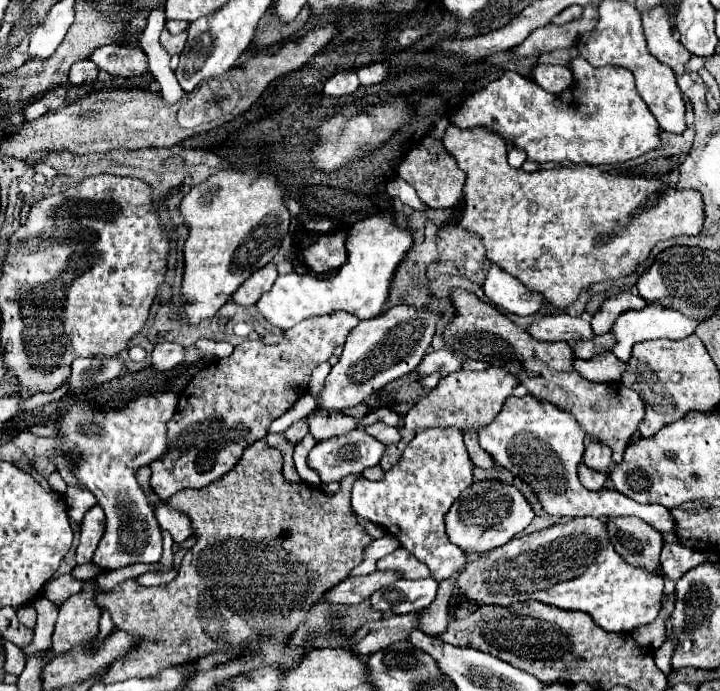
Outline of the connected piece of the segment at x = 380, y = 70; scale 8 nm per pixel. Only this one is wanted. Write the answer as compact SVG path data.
M369 64L369 66L363 66L363 68L359 68L357 70L357 76L359 76L359 80L361 80L361 84L363 86L369 86L369 84L377 84L377 82L381 82L385 76L387 76L387 68L383 66L383 64Z

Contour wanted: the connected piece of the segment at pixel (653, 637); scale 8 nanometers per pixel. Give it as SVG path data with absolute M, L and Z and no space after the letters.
M669 596L669 600L663 604L661 612L659 612L659 618L647 626L641 626L639 630L633 630L635 632L635 638L641 646L649 646L651 650L657 650L661 644L663 644L663 638L665 638L665 618L671 616L671 606L673 606L673 600L675 596Z

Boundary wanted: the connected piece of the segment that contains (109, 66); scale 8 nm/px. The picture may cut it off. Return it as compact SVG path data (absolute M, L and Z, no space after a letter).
M99 46L97 50L93 50L89 60L113 76L131 78L147 70L147 54L133 46Z

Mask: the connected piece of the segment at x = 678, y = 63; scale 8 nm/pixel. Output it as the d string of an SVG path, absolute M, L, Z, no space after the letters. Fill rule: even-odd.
M657 4L655 8L643 12L643 28L651 54L657 60L671 66L677 76L683 74L685 62L691 58L691 54L685 50L685 46L679 40L675 40L669 22L669 12L663 4Z

